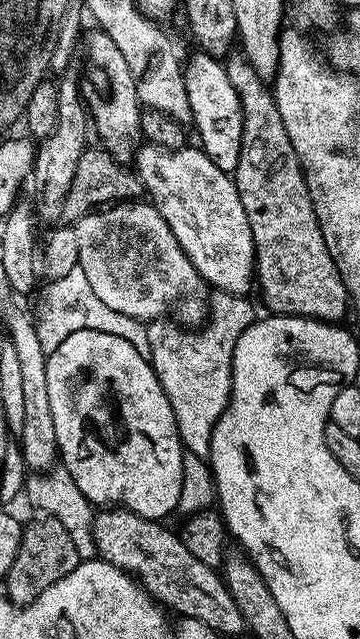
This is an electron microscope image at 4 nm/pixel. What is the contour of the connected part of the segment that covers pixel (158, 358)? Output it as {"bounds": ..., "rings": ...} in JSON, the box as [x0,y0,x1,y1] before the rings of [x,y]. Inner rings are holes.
{"bounds":[146,291,256,457],"rings":[[[215,291],[208,300],[208,317],[206,328],[198,334],[184,334],[172,328],[166,318],[153,319],[146,327],[150,345],[149,363],[154,375],[160,380],[169,403],[172,404],[173,415],[176,416],[178,434],[181,436],[183,449],[199,457],[205,457],[210,450],[211,433],[220,415],[226,410],[231,396],[231,362],[234,359],[236,340],[245,328],[256,320],[256,313],[245,295],[234,295],[229,292]]]}

